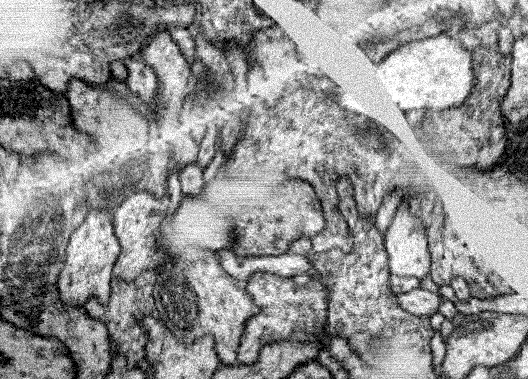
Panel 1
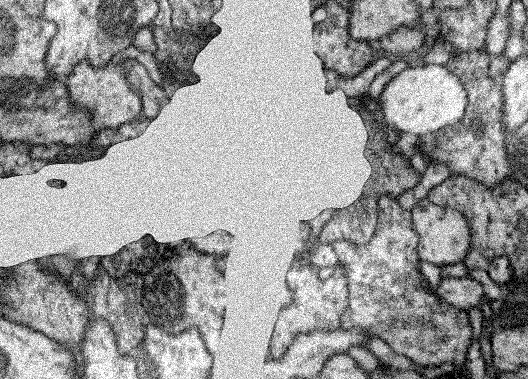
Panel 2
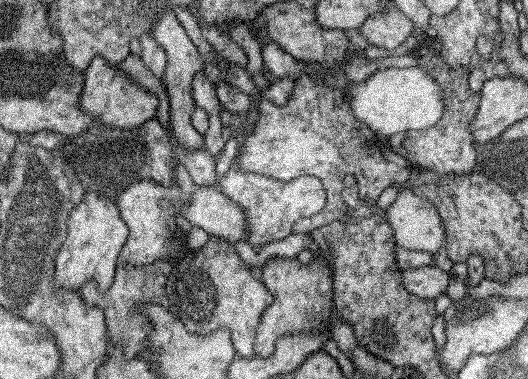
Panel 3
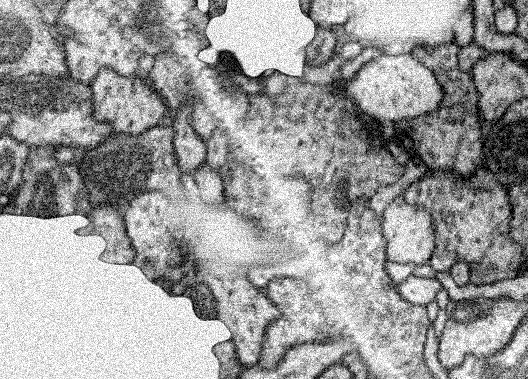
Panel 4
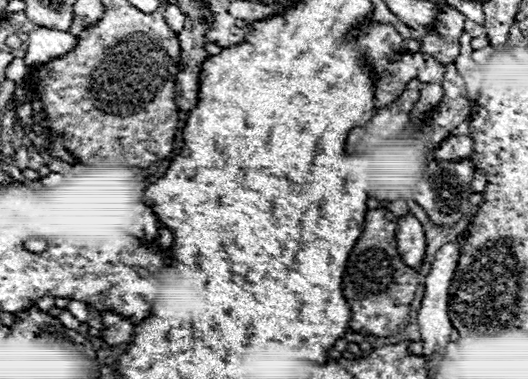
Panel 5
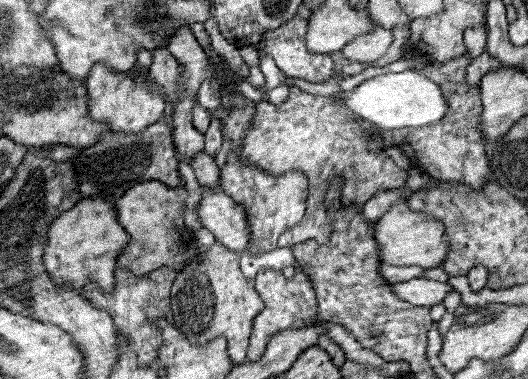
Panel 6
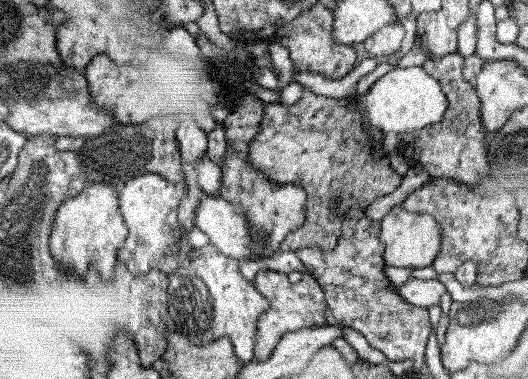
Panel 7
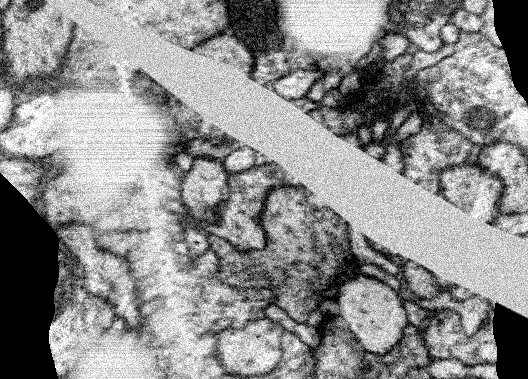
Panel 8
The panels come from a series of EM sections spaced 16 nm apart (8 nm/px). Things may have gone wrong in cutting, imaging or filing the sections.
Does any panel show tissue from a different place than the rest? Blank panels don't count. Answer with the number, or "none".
5

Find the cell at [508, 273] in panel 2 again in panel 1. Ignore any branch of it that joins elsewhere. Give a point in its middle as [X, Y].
[460, 287]

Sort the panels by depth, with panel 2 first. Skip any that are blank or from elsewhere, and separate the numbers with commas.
2, 8, 7, 4, 6, 1, 3

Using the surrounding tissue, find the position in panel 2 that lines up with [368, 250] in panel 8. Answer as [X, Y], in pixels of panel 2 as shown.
[356, 80]

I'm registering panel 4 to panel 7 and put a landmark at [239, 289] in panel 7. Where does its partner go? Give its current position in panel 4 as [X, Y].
[247, 294]

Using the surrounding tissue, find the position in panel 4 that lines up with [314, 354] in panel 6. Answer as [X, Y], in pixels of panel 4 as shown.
[336, 372]

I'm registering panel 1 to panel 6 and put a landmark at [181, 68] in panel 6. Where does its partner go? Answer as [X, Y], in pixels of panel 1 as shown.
[161, 81]

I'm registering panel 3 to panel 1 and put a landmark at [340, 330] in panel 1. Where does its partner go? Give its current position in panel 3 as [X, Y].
[347, 316]

